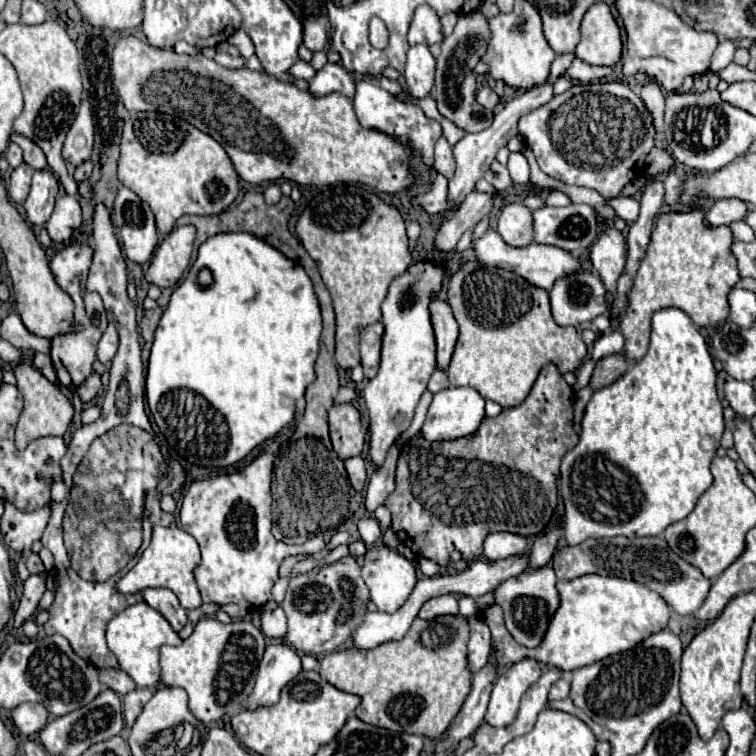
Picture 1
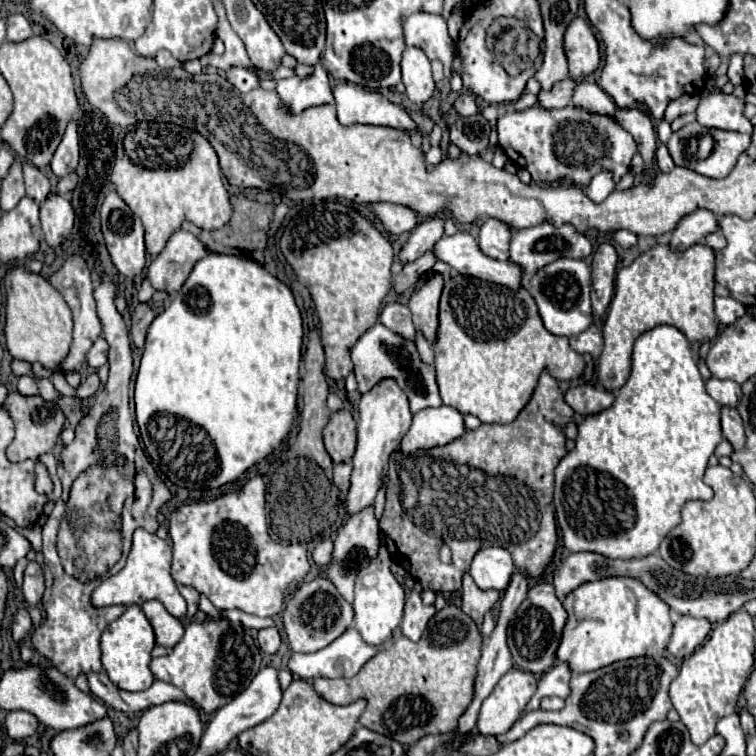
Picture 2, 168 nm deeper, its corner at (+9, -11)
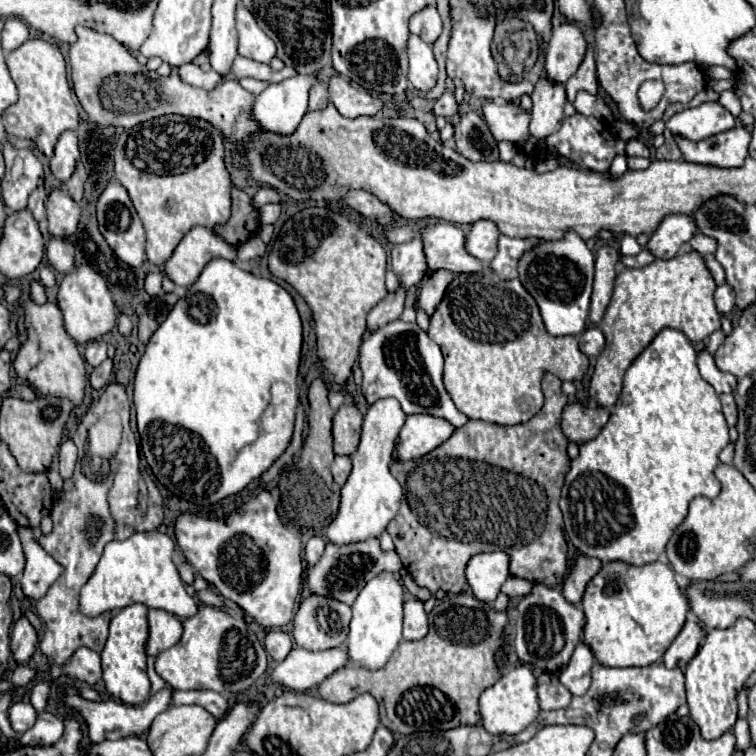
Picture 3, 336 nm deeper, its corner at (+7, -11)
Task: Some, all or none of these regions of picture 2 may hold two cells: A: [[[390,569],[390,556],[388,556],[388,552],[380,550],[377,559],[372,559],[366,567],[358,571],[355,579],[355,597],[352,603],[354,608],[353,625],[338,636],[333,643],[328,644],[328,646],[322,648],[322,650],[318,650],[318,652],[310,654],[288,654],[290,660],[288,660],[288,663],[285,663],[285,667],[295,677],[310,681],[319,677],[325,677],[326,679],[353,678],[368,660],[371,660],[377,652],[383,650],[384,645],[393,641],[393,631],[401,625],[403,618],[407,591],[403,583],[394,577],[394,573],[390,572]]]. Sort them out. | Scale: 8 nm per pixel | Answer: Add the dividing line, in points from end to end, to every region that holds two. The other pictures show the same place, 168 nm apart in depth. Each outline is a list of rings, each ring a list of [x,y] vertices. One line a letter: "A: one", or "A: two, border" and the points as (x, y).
A: two, border (353, 624), (367, 643), (382, 646)

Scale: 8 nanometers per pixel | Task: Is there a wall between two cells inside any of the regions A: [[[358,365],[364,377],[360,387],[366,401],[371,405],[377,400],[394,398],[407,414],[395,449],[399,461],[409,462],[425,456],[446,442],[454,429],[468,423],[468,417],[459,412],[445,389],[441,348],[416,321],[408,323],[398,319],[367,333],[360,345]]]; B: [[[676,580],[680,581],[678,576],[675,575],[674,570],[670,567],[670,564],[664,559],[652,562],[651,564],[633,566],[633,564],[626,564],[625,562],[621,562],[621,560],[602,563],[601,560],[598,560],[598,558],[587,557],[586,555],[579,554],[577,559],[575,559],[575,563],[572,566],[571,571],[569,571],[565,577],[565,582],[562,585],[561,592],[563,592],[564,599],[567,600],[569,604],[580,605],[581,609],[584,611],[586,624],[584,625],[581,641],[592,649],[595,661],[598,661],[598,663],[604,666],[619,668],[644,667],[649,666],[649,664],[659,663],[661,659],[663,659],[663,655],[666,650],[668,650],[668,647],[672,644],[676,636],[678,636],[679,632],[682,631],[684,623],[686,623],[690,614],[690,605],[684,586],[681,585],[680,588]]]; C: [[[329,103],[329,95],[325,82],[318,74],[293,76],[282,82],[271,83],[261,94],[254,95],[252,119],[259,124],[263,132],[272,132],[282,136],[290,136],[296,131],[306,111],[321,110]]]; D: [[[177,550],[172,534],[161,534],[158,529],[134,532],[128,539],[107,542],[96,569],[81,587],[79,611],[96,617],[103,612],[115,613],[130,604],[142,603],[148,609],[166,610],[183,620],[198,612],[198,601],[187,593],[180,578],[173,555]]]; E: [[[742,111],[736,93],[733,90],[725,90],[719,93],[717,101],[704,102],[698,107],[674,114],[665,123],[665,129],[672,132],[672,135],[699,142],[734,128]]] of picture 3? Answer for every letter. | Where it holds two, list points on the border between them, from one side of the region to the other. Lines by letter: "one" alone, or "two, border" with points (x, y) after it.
A: two, border (407, 415), (428, 413), (444, 417), (455, 428)
B: two, border (603, 563), (585, 585), (580, 604)
C: two, border (318, 78), (308, 90), (309, 110)
D: one
E: two, border (716, 101), (725, 107), (737, 120)

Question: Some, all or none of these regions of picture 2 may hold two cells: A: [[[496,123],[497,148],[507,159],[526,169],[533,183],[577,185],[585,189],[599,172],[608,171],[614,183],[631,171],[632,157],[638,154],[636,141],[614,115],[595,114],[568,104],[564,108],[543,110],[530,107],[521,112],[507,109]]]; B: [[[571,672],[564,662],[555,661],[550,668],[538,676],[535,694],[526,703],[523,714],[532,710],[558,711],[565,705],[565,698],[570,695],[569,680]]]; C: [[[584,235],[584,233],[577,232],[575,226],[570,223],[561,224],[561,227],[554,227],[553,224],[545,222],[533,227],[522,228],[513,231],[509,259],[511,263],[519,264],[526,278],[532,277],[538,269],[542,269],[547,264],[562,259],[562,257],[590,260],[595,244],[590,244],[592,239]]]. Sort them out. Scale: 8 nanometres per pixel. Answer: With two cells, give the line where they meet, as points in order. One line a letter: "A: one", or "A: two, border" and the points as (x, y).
A: one
B: two, border (564, 699), (556, 695), (545, 696), (540, 701), (540, 708)
C: one

